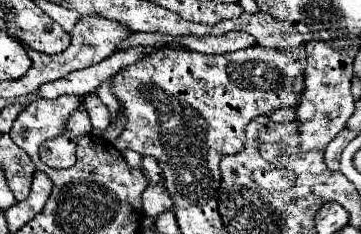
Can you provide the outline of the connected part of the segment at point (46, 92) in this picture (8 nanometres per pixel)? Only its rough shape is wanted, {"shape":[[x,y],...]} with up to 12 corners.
{"shape":[[143,46],[115,52],[95,66],[39,88],[41,98],[95,92],[103,80],[145,56]]}

